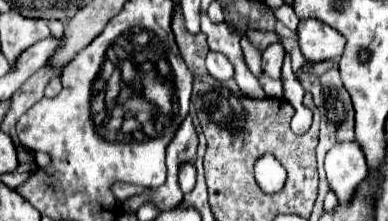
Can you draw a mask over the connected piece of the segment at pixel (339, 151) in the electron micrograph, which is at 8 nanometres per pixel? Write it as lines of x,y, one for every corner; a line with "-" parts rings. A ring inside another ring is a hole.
357,141
337,143
325,157
325,171
331,189
341,203
349,201
355,187
367,177
365,155

